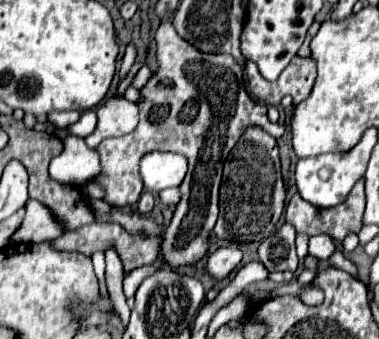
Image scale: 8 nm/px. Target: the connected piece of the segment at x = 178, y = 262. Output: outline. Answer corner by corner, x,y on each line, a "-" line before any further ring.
164,20
156,30
158,72
148,80
142,94
140,124
134,132
118,138
106,138
98,146
102,176
96,178
106,190
106,202
114,208
132,206
142,192
140,158
148,152
178,152
188,158
188,174
180,186
182,200
174,210
168,232
162,236
160,256
170,270
194,266
208,252
208,238
218,218
218,188
222,166
246,126
260,126
274,138
280,138
285,125
272,123
266,116
266,104
250,98
244,84
244,70
230,54
204,54
178,36
174,24

